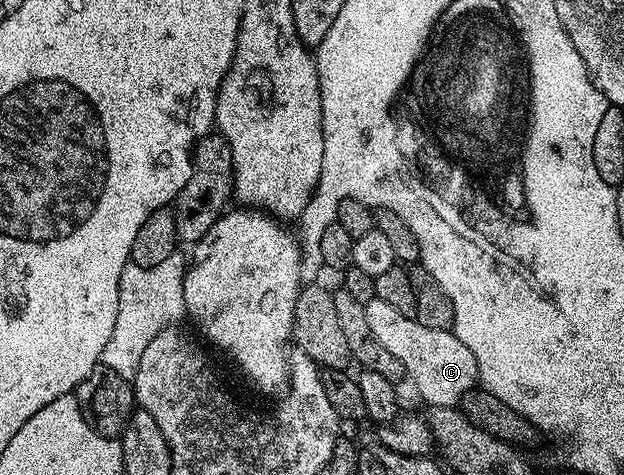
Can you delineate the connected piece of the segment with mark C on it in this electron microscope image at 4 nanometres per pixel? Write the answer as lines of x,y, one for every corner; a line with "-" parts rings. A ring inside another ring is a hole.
376,297
364,303
364,311
370,332
374,332
374,340
383,344
401,362
407,381
416,385
421,400
428,402
429,407
459,407
477,389
480,373
474,352
470,352
470,348
466,348
466,344
462,344
462,340
458,340
451,329
426,328
426,324
419,322
416,317
402,316
398,308

